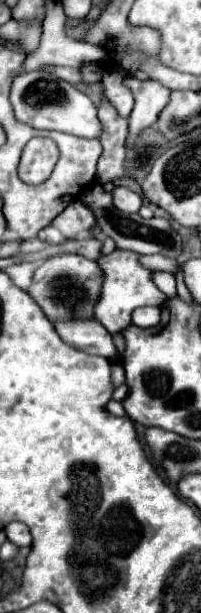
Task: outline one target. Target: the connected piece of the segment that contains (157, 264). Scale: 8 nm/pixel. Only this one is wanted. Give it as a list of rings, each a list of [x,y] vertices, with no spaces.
[[[161,254],[140,256],[139,263],[152,271],[166,271],[173,275],[177,272],[177,269],[180,269],[180,265],[177,261],[169,259]]]

